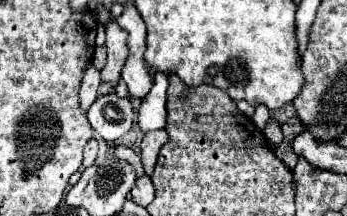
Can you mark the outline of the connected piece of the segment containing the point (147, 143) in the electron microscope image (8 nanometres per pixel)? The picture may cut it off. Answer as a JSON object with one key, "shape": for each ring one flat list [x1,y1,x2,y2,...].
{"shape":[[158,129,158,131,150,131,144,135,142,139,142,145,140,145,140,151,142,151,142,165,144,165,144,171,146,175,150,177,152,171,154,171,154,163,156,163,156,157,158,157,158,151,160,147,166,143,168,135,164,129]]}

